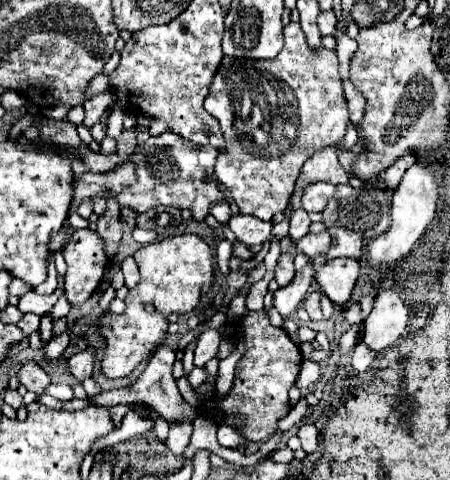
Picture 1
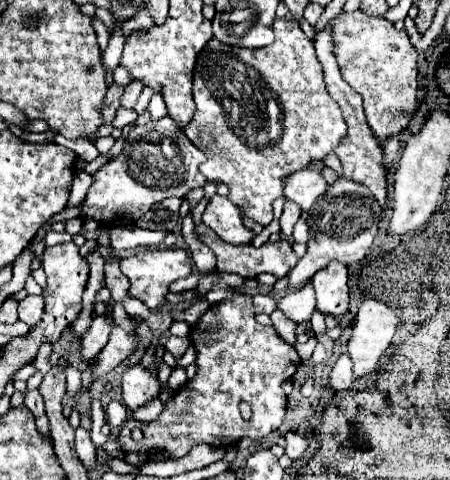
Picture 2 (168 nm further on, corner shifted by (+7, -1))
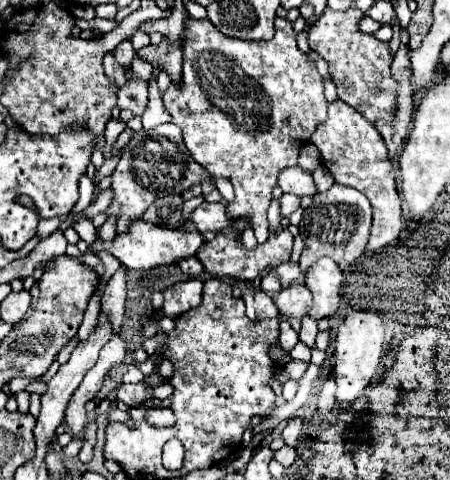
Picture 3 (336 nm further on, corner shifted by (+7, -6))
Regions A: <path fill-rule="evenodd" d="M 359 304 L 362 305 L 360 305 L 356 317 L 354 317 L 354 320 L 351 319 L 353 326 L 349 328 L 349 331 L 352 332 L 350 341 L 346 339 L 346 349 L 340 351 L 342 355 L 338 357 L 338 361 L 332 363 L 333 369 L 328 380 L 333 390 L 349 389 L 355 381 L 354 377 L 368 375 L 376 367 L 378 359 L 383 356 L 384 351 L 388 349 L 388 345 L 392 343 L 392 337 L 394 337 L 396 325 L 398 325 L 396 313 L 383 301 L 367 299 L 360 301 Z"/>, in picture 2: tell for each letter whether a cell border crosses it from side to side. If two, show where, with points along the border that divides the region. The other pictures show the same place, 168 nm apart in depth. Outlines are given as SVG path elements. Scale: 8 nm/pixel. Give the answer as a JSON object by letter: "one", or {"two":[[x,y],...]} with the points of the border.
{"A":{"two":[[345,349],[352,361],[352,374],[354,376]]}}

